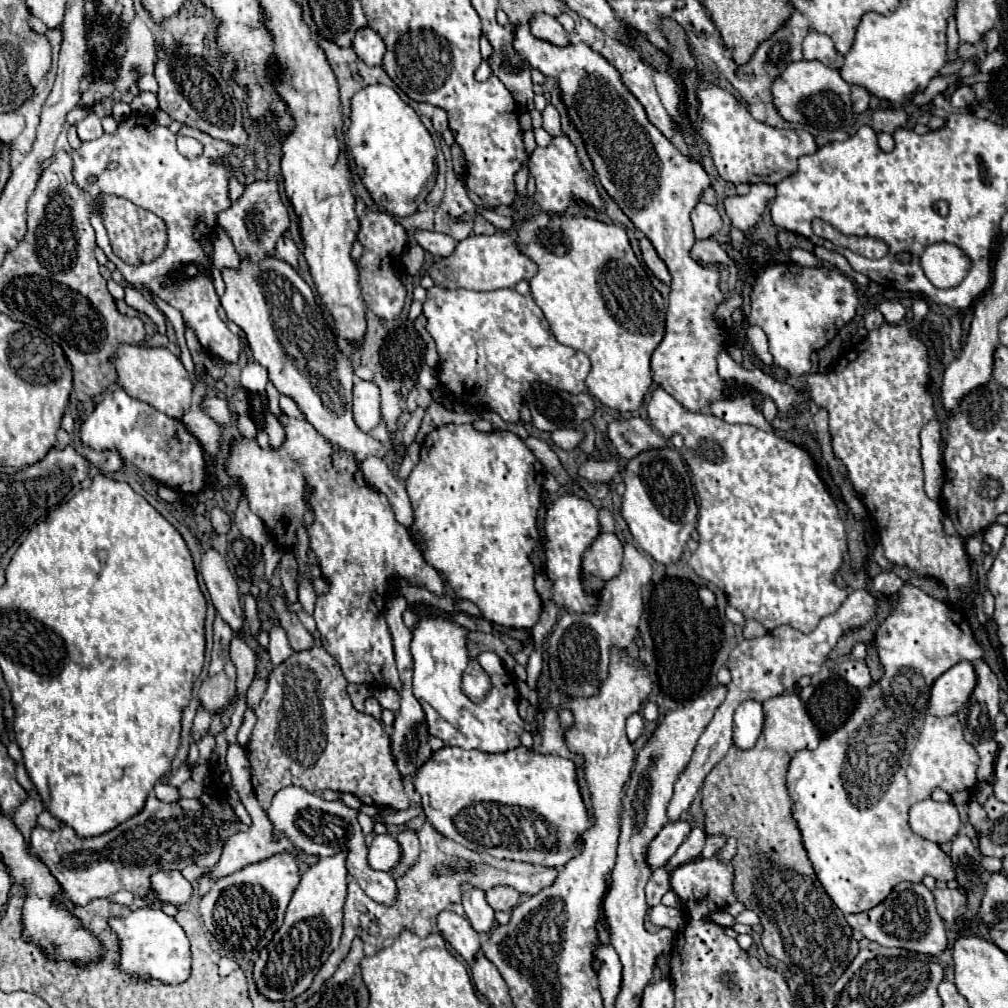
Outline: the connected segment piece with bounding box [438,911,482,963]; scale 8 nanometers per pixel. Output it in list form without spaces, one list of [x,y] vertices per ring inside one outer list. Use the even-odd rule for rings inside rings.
[[[442,911],[438,915],[438,929],[442,937],[466,959],[466,963],[472,963],[482,953],[480,935],[472,929],[466,917],[460,917],[452,911]]]

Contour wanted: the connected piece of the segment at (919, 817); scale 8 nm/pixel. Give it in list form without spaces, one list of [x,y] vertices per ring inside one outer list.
[[[924,799],[910,809],[910,829],[922,839],[934,841],[938,845],[952,841],[960,829],[958,809],[952,801],[938,803]]]

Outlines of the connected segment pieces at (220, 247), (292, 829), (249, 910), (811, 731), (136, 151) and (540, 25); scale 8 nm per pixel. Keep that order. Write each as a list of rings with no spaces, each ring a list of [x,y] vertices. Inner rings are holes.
[[[216,227],[214,231],[214,265],[218,269],[222,267],[238,267],[240,263],[240,255],[234,249],[232,239],[228,237],[228,233],[222,227]]]
[[[288,785],[274,795],[272,805],[266,809],[266,815],[274,827],[274,841],[278,839],[278,833],[282,833],[304,853],[320,855],[320,857],[334,855],[336,847],[342,847],[348,853],[348,857],[346,857],[348,873],[356,879],[356,883],[364,889],[364,893],[378,903],[394,903],[396,893],[398,893],[396,881],[388,873],[374,871],[368,865],[368,847],[364,841],[362,827],[358,823],[356,809],[348,807],[340,799],[326,801],[324,797],[318,797],[310,791],[306,791],[304,787]]]
[[[290,853],[274,855],[266,861],[248,865],[228,877],[222,877],[200,899],[200,915],[204,925],[230,957],[254,961],[258,951],[266,947],[272,935],[280,929],[284,911],[298,887],[298,881],[298,865]]]
[[[782,693],[782,695],[776,695],[772,699],[766,699],[762,703],[764,707],[764,729],[762,729],[762,735],[758,737],[758,743],[750,749],[750,751],[742,751],[738,747],[730,747],[730,751],[726,753],[726,757],[722,759],[722,763],[718,763],[718,767],[714,767],[710,771],[710,775],[704,779],[704,785],[702,785],[702,811],[704,811],[704,827],[706,827],[706,835],[712,835],[712,833],[724,833],[726,837],[734,837],[738,841],[738,855],[734,857],[734,889],[736,889],[736,895],[738,895],[738,901],[744,903],[746,907],[752,907],[756,911],[756,915],[760,917],[760,923],[764,927],[762,931],[762,945],[766,949],[768,955],[784,961],[790,971],[804,971],[804,975],[808,975],[808,979],[814,979],[814,981],[824,981],[828,979],[828,983],[836,981],[842,971],[846,971],[846,967],[852,963],[854,955],[858,955],[858,941],[852,939],[852,929],[850,925],[846,923],[846,917],[844,913],[832,903],[832,899],[828,897],[828,893],[824,891],[824,887],[820,885],[814,869],[812,869],[812,863],[806,855],[806,849],[804,849],[804,843],[802,843],[802,835],[800,835],[800,829],[792,817],[792,801],[790,801],[790,795],[788,795],[788,789],[786,789],[786,771],[788,771],[788,763],[790,759],[796,755],[796,751],[800,749],[814,749],[820,741],[820,733],[818,729],[814,727],[802,699],[798,693]]]
[[[130,115],[126,121],[118,125],[116,135],[104,133],[100,139],[82,143],[80,149],[70,149],[70,155],[74,159],[74,179],[78,187],[93,196],[112,193],[124,199],[130,199],[132,203],[138,203],[138,207],[148,207],[148,211],[156,213],[164,219],[168,225],[168,245],[166,251],[154,259],[148,265],[128,265],[122,259],[114,257],[104,223],[98,215],[90,217],[90,223],[96,231],[96,245],[100,245],[106,253],[106,257],[122,271],[124,279],[138,287],[148,289],[154,295],[162,297],[166,303],[176,307],[184,321],[194,327],[198,333],[198,339],[202,347],[222,361],[238,361],[238,353],[242,349],[242,343],[238,335],[234,335],[228,325],[218,317],[218,305],[220,299],[212,285],[210,275],[210,263],[202,251],[202,239],[212,233],[216,225],[218,211],[224,211],[230,207],[228,197],[228,179],[232,173],[226,167],[216,165],[216,161],[228,153],[240,153],[236,147],[230,147],[224,141],[212,139],[210,135],[182,125],[180,135],[190,135],[198,139],[204,145],[204,153],[196,159],[186,159],[176,149],[176,135],[170,133],[168,127],[156,125],[154,119],[148,115]],[[116,161],[116,163],[114,163]],[[108,165],[116,165],[108,169]],[[90,175],[98,175],[96,183],[88,183]],[[190,263],[196,263],[204,269],[204,273],[196,277],[182,275],[182,269]]]
[[[538,13],[538,15],[532,17],[532,21],[530,21],[530,33],[534,37],[550,41],[554,45],[568,45],[564,27],[552,15],[546,15],[546,13]]]

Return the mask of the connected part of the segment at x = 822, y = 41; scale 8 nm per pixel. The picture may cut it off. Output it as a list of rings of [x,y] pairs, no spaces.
[[[816,31],[806,35],[802,49],[804,49],[804,59],[816,59],[816,61],[822,61],[826,65],[834,65],[836,55],[838,55],[834,41],[828,35],[822,35]]]

